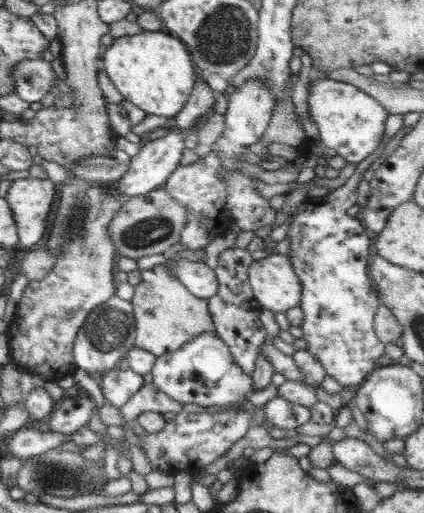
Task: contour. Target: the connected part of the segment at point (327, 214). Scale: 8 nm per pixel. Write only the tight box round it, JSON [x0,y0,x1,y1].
[287,114,404,387]

